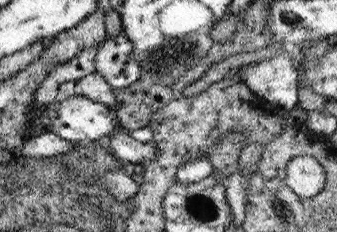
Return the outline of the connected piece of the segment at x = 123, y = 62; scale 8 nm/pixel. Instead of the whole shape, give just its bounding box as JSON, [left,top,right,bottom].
[95,32,144,89]

